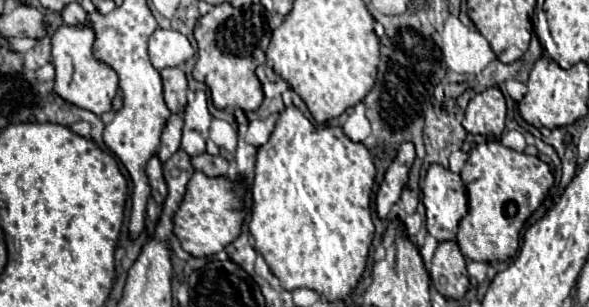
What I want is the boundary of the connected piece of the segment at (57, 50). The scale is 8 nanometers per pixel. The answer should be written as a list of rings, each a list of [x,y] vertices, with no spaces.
[[[63,25],[53,35],[51,53],[55,67],[55,93],[81,109],[103,115],[111,111],[111,103],[119,87],[119,75],[115,75],[115,71],[107,63],[93,57],[93,43],[95,43],[95,33],[89,27]]]

